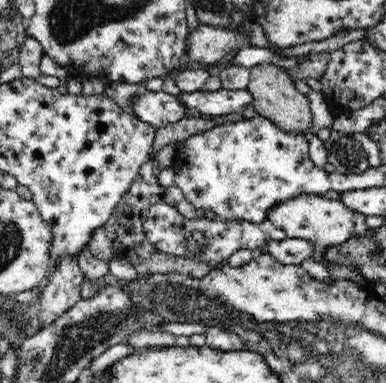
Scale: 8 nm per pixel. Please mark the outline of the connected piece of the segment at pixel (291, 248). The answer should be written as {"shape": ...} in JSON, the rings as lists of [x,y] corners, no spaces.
{"shape":[[[288,238],[286,240],[269,239],[264,248],[260,248],[256,254],[268,253],[276,257],[278,262],[291,265],[300,265],[304,260],[313,258],[314,250],[317,247],[314,243],[307,242],[306,239]]]}

